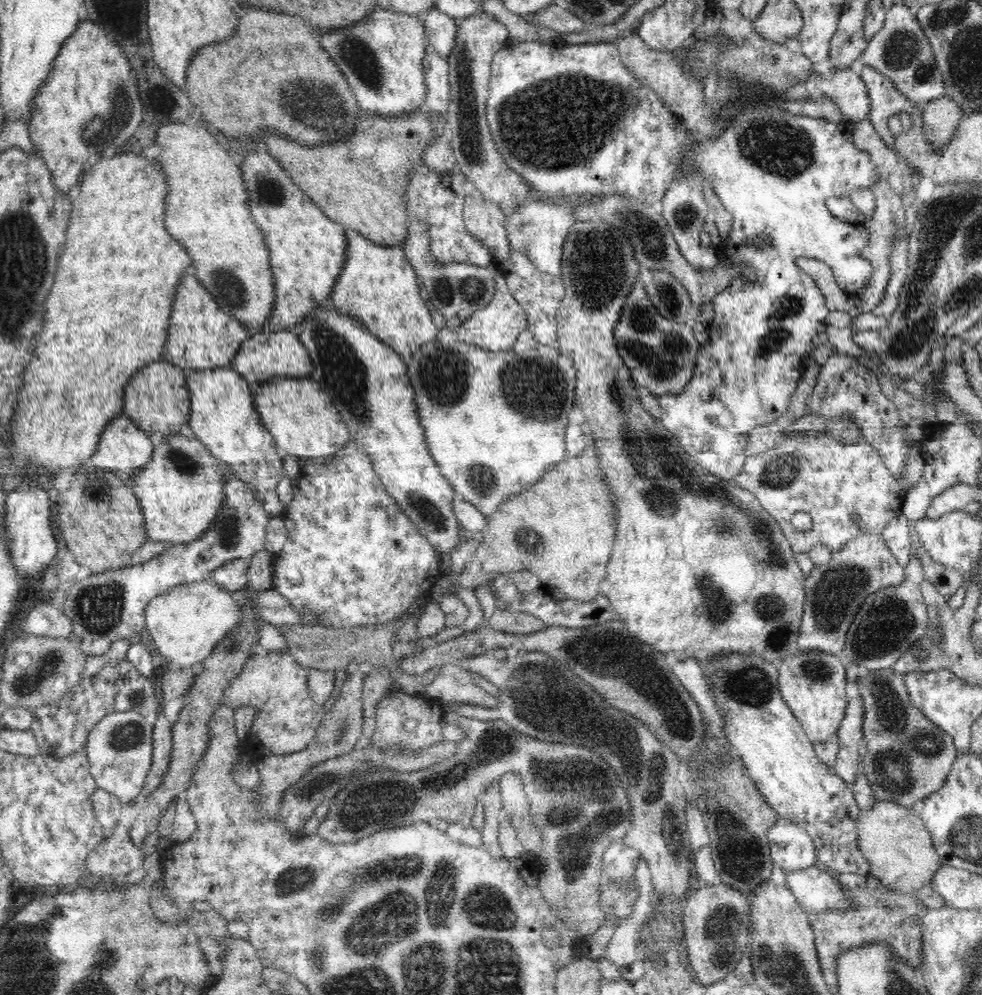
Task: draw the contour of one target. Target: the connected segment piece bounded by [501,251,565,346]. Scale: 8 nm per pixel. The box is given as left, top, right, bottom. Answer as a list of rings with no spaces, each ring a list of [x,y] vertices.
[[[512,251],[508,261],[501,264],[508,290],[527,315],[527,329],[540,345],[548,346],[557,340],[557,313],[564,300],[565,286],[561,277],[540,272],[524,253]]]

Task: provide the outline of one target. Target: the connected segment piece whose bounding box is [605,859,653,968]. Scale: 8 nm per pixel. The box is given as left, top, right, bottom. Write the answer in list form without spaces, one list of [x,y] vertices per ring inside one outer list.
[[[643,859],[636,866],[635,880],[639,894],[634,902],[634,910],[630,916],[619,921],[605,951],[605,956],[613,967],[627,968],[642,957],[637,947],[637,936],[653,912],[652,875],[648,863]]]

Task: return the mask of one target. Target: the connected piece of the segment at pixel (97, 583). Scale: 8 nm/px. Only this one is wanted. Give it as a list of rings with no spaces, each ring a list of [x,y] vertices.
[[[226,467],[222,468],[222,473],[224,473],[224,478],[222,478],[221,480],[221,482],[223,483],[224,500],[221,502],[219,513],[216,515],[216,518],[214,518],[214,522],[212,522],[212,527],[208,527],[198,538],[195,538],[193,541],[188,541],[186,544],[168,544],[168,548],[164,549],[164,552],[162,554],[159,554],[158,556],[153,556],[150,560],[140,563],[139,565],[132,565],[131,567],[126,566],[121,569],[112,569],[101,573],[92,573],[92,575],[85,578],[85,580],[81,580],[74,586],[67,587],[68,591],[62,610],[64,610],[64,613],[66,613],[66,615],[70,617],[70,621],[72,621],[73,630],[72,634],[70,634],[69,639],[73,641],[78,647],[80,647],[80,650],[82,650],[82,652],[86,656],[105,656],[109,651],[110,646],[112,646],[112,643],[118,639],[126,639],[136,643],[140,642],[140,631],[145,629],[144,607],[148,604],[148,602],[150,602],[150,600],[152,600],[152,598],[156,598],[156,596],[158,596],[159,594],[164,594],[164,592],[166,592],[169,588],[172,588],[173,586],[211,580],[211,574],[214,572],[214,570],[220,568],[221,566],[224,566],[225,562],[234,559],[242,559],[249,563],[254,554],[260,552],[261,550],[264,550],[264,543],[266,542],[266,525],[272,517],[268,514],[268,511],[264,509],[264,505],[262,505],[260,499],[256,498],[256,495],[254,495],[254,491],[252,491],[252,487],[250,487],[248,483],[238,479],[238,477],[236,477],[236,475],[234,475]]]

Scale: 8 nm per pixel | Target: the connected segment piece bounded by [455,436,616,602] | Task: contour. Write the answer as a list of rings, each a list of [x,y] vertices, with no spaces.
[[[588,436],[589,446],[584,448],[583,456],[562,460],[560,464],[546,470],[542,480],[538,480],[534,486],[520,492],[518,496],[510,496],[504,504],[498,506],[496,512],[488,517],[486,532],[479,536],[481,541],[474,558],[458,573],[455,584],[475,589],[479,585],[491,583],[499,574],[530,571],[542,584],[548,583],[562,589],[562,593],[570,599],[591,601],[600,592],[612,554],[612,540],[616,536],[616,513],[613,496],[601,473],[594,441],[590,437]]]

